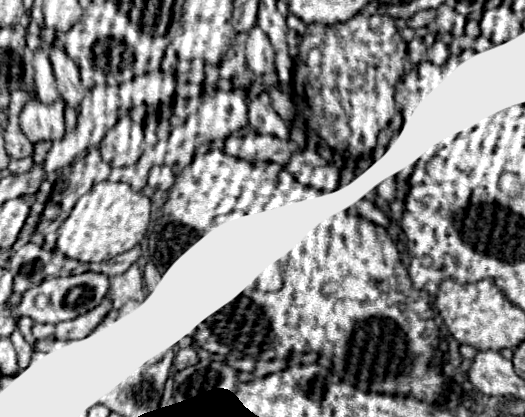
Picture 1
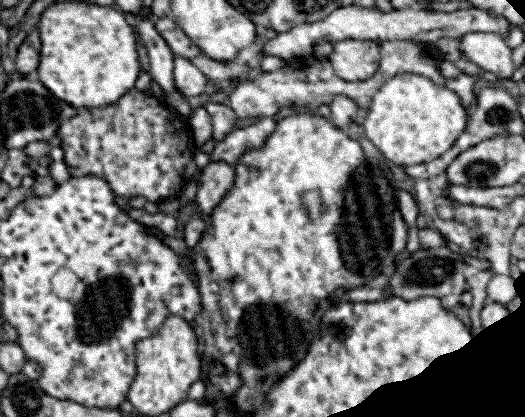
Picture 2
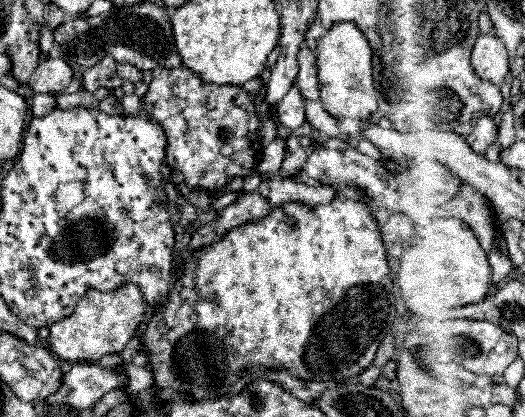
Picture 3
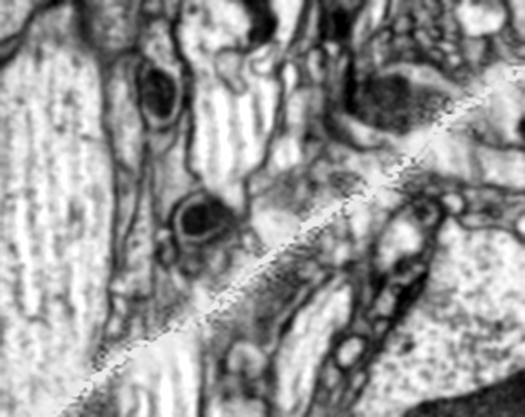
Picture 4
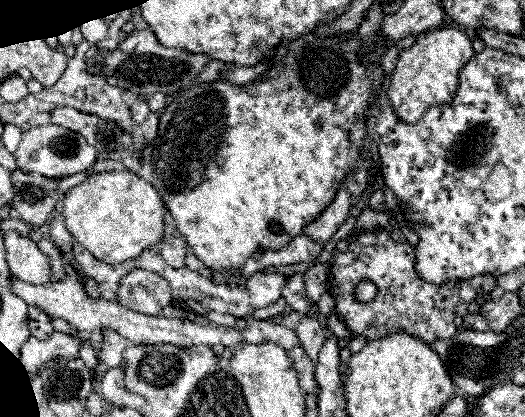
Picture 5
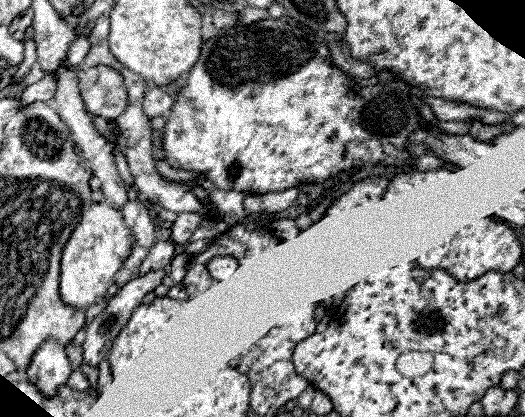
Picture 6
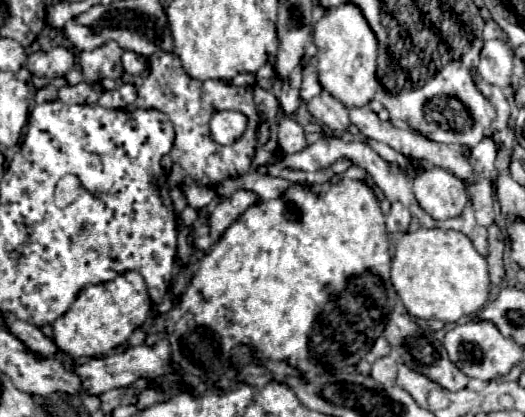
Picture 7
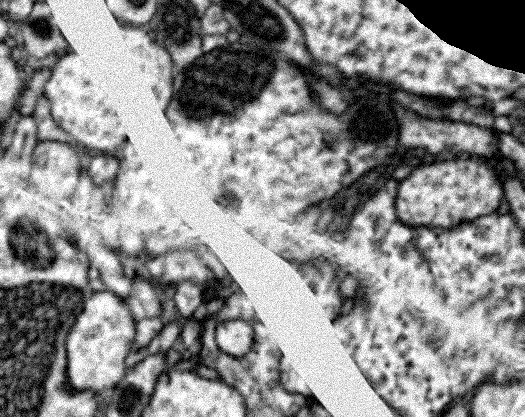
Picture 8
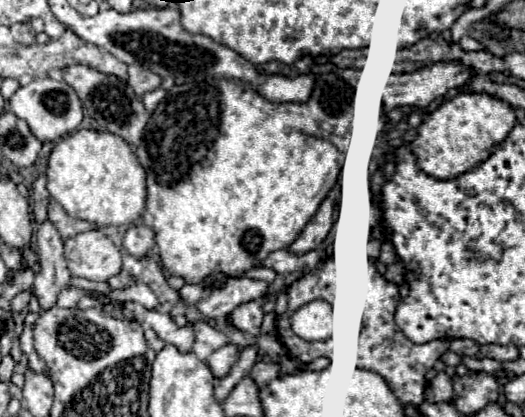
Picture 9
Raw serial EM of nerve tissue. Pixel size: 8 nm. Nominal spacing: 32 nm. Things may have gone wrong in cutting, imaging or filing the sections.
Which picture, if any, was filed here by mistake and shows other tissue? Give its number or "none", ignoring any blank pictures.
4

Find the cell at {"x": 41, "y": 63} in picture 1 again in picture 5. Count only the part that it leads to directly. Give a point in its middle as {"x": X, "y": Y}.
{"x": 87, "y": 354}

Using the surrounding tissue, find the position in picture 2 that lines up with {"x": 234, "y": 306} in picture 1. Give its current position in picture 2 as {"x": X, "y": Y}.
{"x": 358, "y": 213}

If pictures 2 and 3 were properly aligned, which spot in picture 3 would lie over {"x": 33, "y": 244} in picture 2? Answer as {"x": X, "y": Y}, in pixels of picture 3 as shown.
{"x": 68, "y": 146}

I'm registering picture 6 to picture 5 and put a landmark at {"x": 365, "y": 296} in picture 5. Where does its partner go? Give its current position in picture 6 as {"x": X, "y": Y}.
{"x": 218, "y": 271}

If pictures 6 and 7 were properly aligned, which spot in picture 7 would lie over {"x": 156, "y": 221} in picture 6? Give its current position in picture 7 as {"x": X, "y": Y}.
{"x": 318, "y": 125}

